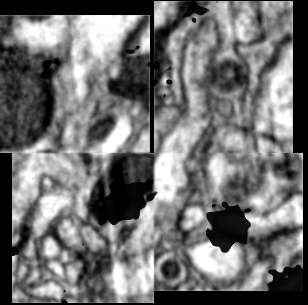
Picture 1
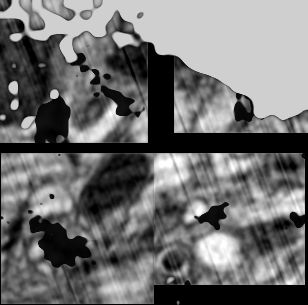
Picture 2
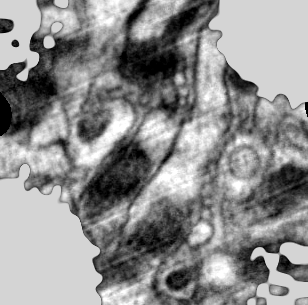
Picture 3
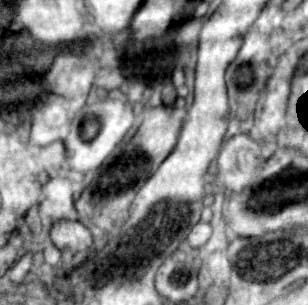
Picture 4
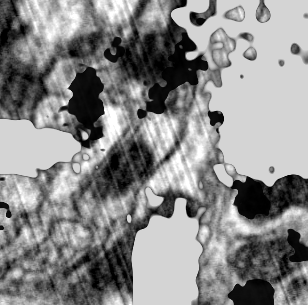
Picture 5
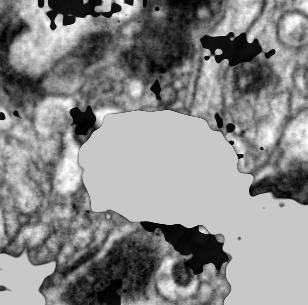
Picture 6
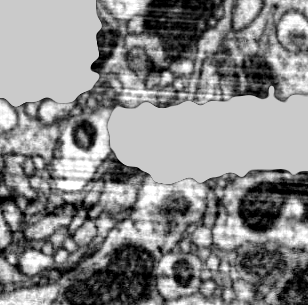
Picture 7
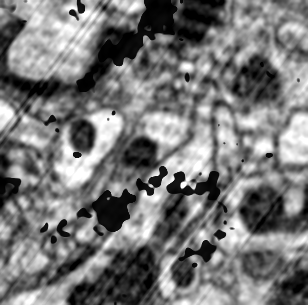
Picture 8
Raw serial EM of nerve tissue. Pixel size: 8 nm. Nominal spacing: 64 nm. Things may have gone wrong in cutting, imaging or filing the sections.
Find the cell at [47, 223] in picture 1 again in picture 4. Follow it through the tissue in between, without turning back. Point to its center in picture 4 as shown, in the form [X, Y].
[56, 200]

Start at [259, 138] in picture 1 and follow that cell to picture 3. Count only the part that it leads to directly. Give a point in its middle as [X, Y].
[295, 181]

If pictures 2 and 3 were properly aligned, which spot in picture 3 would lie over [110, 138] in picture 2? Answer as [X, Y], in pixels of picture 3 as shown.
[117, 148]

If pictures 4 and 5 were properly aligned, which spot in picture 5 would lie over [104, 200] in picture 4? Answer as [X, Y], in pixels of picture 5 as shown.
[104, 200]

